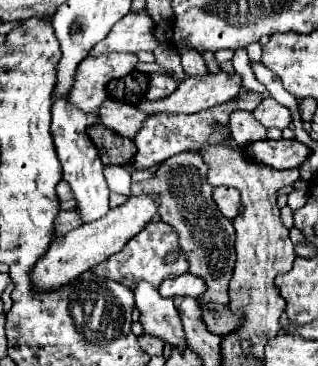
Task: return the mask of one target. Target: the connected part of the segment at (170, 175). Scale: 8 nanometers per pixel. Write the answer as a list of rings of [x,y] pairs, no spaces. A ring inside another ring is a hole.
[[[181,152],[181,154],[175,154],[173,158],[167,158],[165,162],[161,162],[161,166],[157,168],[155,176],[149,178],[149,180],[143,180],[143,182],[133,182],[131,184],[131,194],[133,196],[139,196],[139,194],[149,194],[149,196],[155,196],[159,206],[157,206],[157,212],[159,212],[159,218],[163,222],[167,222],[169,226],[175,228],[177,236],[179,236],[179,246],[189,262],[189,272],[203,278],[205,284],[207,284],[207,290],[205,294],[199,298],[199,304],[203,308],[207,308],[209,302],[215,302],[215,304],[229,304],[229,296],[227,296],[227,284],[229,284],[229,278],[233,274],[233,264],[235,264],[235,250],[233,250],[233,224],[229,218],[225,218],[219,210],[217,210],[217,204],[213,202],[213,186],[209,186],[207,182],[207,164],[203,162],[201,154],[199,152]]]

